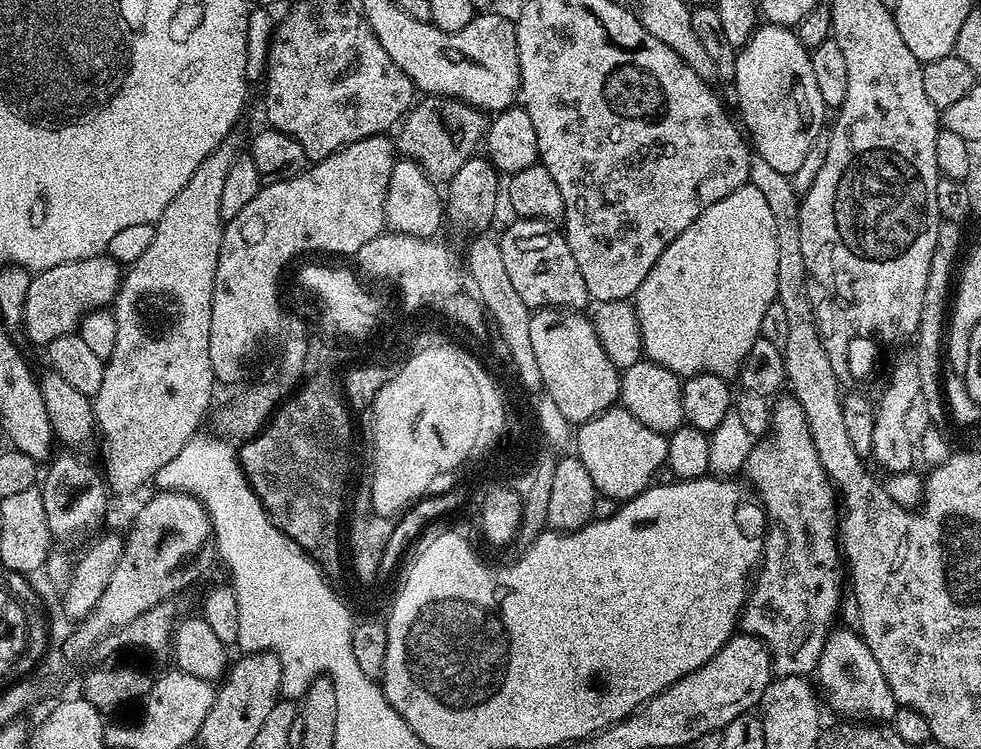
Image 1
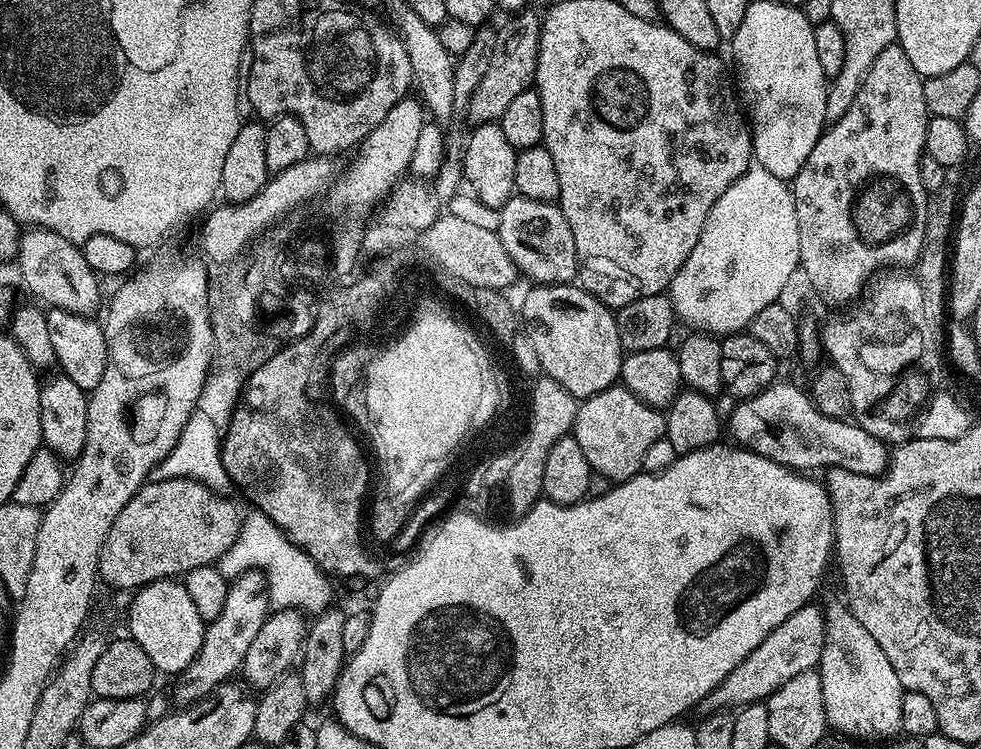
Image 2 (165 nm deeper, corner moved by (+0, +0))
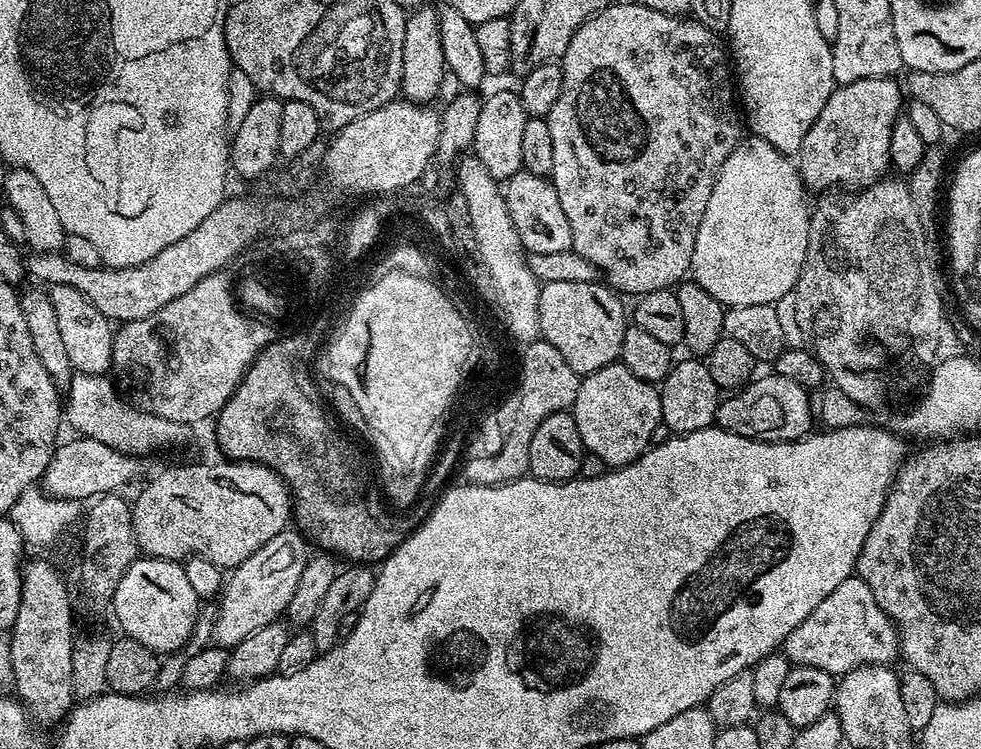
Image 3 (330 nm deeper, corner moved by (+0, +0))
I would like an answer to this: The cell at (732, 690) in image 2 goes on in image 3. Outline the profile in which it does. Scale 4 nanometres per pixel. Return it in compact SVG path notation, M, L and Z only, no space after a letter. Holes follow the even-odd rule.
M853 574L810 610L806 622L790 630L782 645L782 655L788 659L789 665L814 666L841 678L856 668L891 665L891 660L900 656L900 635L882 606L874 602L874 590L870 590L860 576Z

